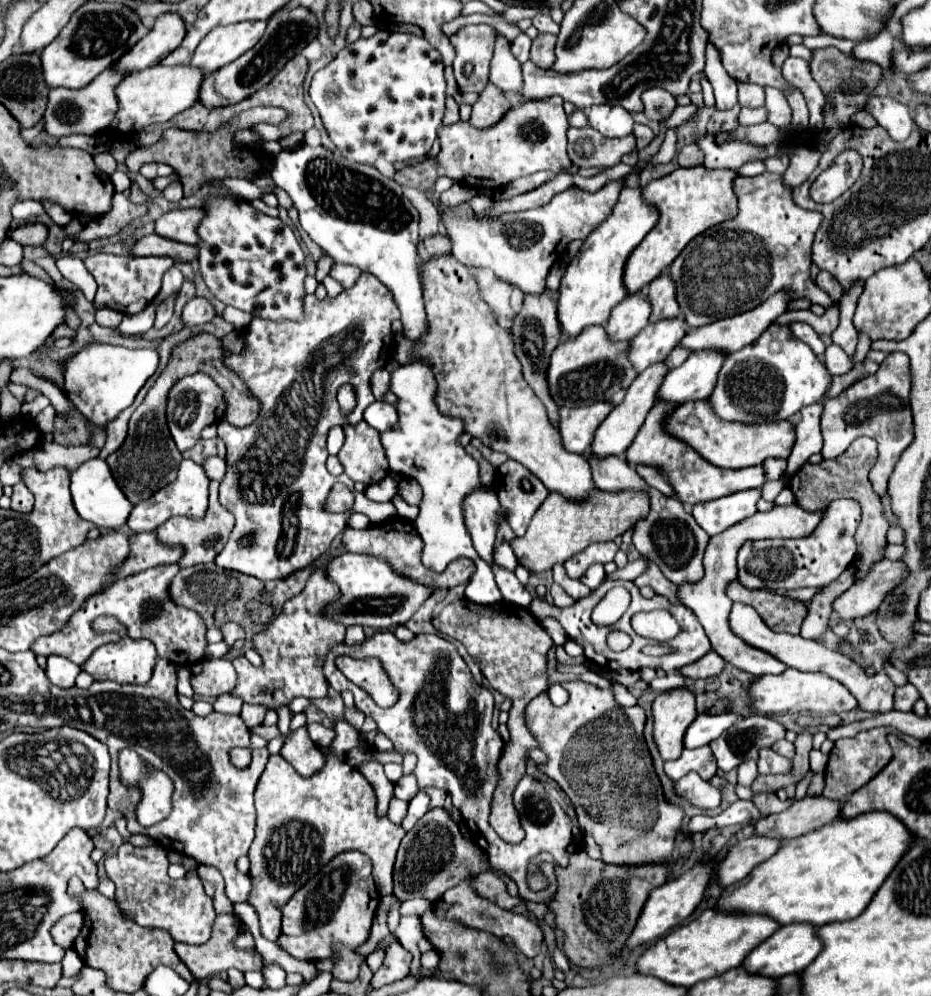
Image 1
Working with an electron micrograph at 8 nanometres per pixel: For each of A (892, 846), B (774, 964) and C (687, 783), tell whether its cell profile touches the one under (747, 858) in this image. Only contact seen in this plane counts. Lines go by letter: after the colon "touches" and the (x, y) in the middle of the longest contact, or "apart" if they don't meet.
A: touches (755, 867)
B: apart
C: apart

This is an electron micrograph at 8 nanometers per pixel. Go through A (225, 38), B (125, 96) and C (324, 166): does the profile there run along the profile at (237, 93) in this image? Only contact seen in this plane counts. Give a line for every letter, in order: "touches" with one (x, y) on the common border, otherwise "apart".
A: touches (242, 53)
B: touches (200, 87)
C: apart

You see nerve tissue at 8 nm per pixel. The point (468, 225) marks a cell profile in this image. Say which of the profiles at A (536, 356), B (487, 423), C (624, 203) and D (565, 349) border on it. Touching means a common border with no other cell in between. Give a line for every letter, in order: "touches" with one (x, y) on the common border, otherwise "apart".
A: touches (534, 294)
B: touches (461, 262)
C: touches (607, 216)
D: apart

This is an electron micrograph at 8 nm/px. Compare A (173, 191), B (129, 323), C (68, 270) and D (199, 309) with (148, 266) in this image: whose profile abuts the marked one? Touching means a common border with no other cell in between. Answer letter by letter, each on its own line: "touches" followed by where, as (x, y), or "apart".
A: apart
B: touches (141, 310)
C: touches (93, 279)
D: apart

